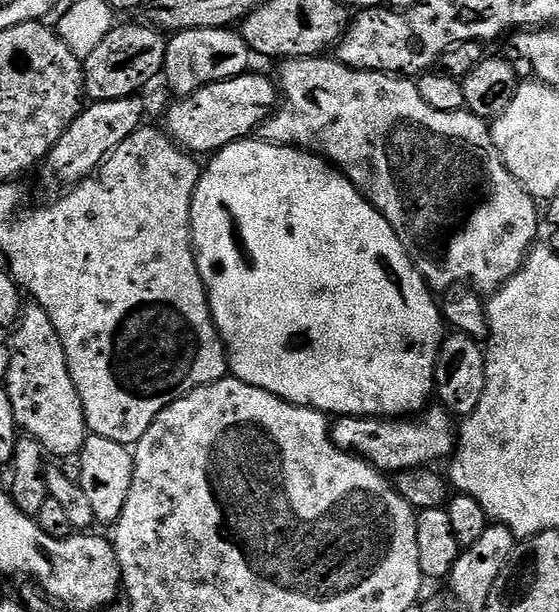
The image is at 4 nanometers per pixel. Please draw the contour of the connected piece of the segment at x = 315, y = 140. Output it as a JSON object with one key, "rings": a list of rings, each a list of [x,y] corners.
{"rings":[[[328,56],[290,58],[281,61],[279,66],[278,90],[282,95],[282,101],[277,105],[274,113],[258,127],[259,141],[272,142],[276,146],[294,146],[297,150],[318,154],[321,158],[331,162],[341,174],[345,174],[355,184],[356,189],[363,194],[366,201],[386,219],[390,228],[394,228],[398,240],[402,240],[402,244],[412,255],[417,270],[433,291],[448,292],[455,287],[452,286],[455,282],[461,282],[464,285],[461,287],[471,287],[473,291],[479,292],[481,295],[491,296],[519,272],[522,264],[528,258],[528,251],[533,249],[534,243],[537,241],[537,239],[535,240],[536,233],[539,230],[541,233],[542,218],[541,215],[540,218],[536,215],[537,199],[528,195],[502,164],[500,154],[494,148],[489,123],[485,119],[471,114],[467,108],[454,112],[438,112],[434,108],[430,108],[430,104],[426,104],[426,100],[422,100],[422,92],[418,92],[415,81],[394,74],[350,70]]]}

